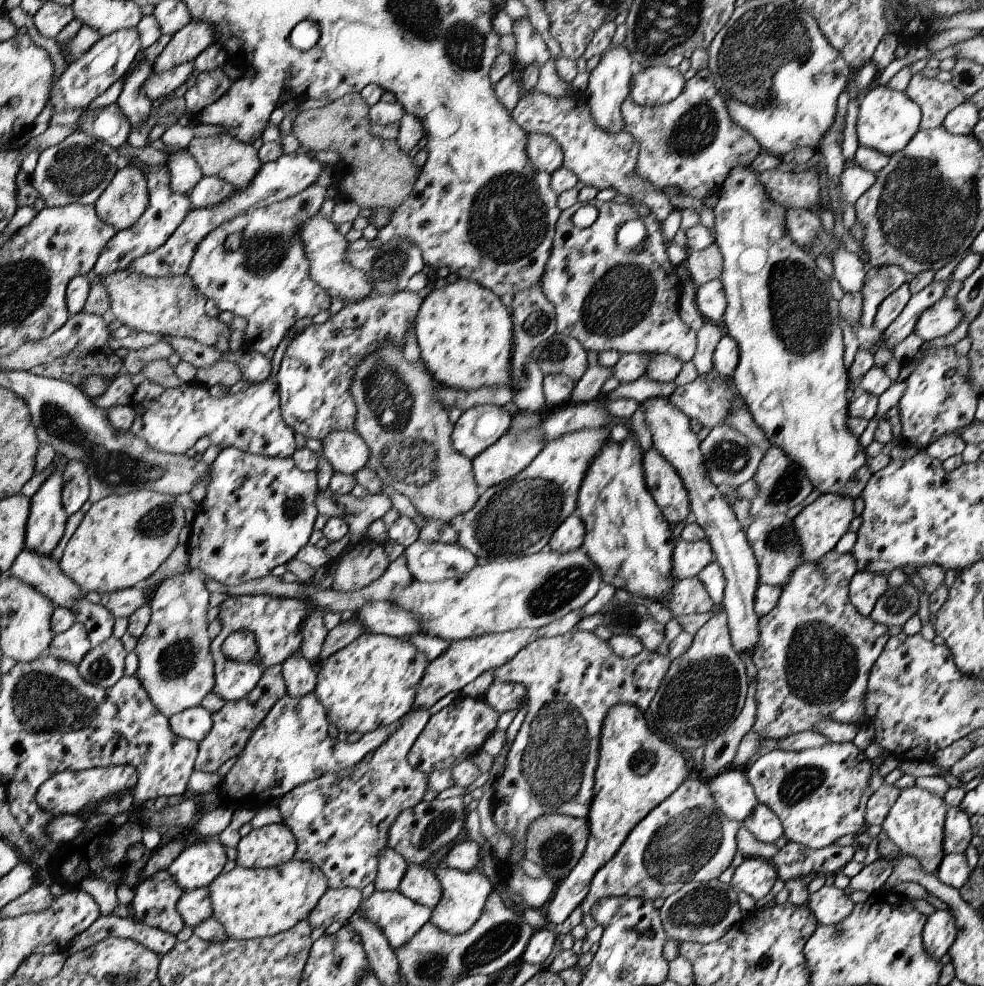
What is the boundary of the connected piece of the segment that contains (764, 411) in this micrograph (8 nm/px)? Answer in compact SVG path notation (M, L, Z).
M752 164L748 166L734 166L730 170L730 174L726 176L726 180L722 187L717 191L719 200L716 202L714 210L715 216L715 243L722 254L722 276L720 280L723 284L724 293L727 301L727 308L723 318L723 329L725 334L736 340L739 347L739 362L738 367L733 373L734 384L736 389L740 392L740 396L744 398L744 403L750 412L756 426L764 432L764 436L770 440L770 444L778 446L782 450L788 460L793 464L798 464L806 474L808 480L812 482L814 490L818 490L822 495L824 494L842 494L842 496L850 496L850 498L857 499L864 491L868 480L872 477L873 471L870 466L866 464L867 454L863 447L860 446L859 438L856 438L850 430L848 430L848 382L849 369L844 365L844 341L843 332L840 329L839 316L839 302L834 300L831 291L831 278L828 272L824 272L817 266L817 262L812 256L803 249L798 247L792 238L788 235L786 229L786 208L780 204L776 204L770 196L766 186L760 182L762 172L757 172Z

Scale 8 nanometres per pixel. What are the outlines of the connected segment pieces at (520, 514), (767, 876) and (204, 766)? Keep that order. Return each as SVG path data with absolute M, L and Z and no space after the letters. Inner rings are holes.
M592 428L592 430L578 430L572 434L564 434L552 442L548 442L538 452L538 456L522 470L514 479L502 482L488 488L480 494L474 508L466 514L458 514L450 520L449 525L458 534L458 545L472 552L476 557L484 557L489 561L520 559L535 554L547 546L556 528L576 511L577 499L582 480L598 452L602 450L604 442L610 437L609 428Z
M746 857L736 868L731 885L738 891L748 894L758 903L770 892L778 878L775 867L770 861L760 857Z
M281 665L270 666L264 676L260 678L258 686L241 700L226 701L219 712L212 714L212 730L204 736L204 740L198 745L196 770L210 773L216 773L218 768L231 758L238 757L244 746L248 743L252 732L258 728L258 724L266 718L268 712L276 702L286 695L286 686L282 678Z

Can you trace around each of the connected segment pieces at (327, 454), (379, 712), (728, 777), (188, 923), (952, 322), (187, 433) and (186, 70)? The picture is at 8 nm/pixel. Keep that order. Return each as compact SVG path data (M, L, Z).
M355 430L330 432L322 440L323 456L331 464L334 473L354 475L360 468L366 467L370 458L367 441Z
M366 630L351 644L338 650L331 658L319 664L317 684L312 694L316 694L316 698L320 698L320 704L326 708L329 723L333 722L339 732L348 734L358 732L358 734L364 735L393 724L412 711L412 702L416 698L418 684L420 684L428 664L430 664L430 660L426 660L424 652L418 650L412 642Z
M729 768L714 776L707 784L716 806L738 824L742 825L758 804L746 771Z
M208 887L185 891L181 900L178 900L177 911L184 918L185 927L194 928L200 922L213 917Z
M943 297L922 312L916 322L914 332L925 342L947 336L960 326L964 312L960 310L956 298Z
M144 380L135 389L130 404L136 410L137 418L131 432L146 440L153 450L172 455L186 454L186 450L203 437L220 446L220 450L233 447L266 458L290 458L298 450L295 433L282 417L280 390L274 380L251 385L248 390L222 398L214 398L208 387L195 381L181 383L178 388L165 388Z
M191 61L177 68L172 68L172 70L168 70L168 72L160 72L160 74L152 72L152 74L146 78L146 82L142 82L142 84L144 84L144 86L142 86L142 92L144 92L146 98L154 104L155 100L166 97L171 92L180 88L186 80L189 80L192 70L194 70L194 64Z

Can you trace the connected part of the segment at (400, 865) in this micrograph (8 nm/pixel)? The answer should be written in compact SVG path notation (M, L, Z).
M392 848L382 850L380 856L378 856L376 890L398 891L400 882L402 882L404 874L406 874L406 868L408 868L408 864L398 852L395 852Z

